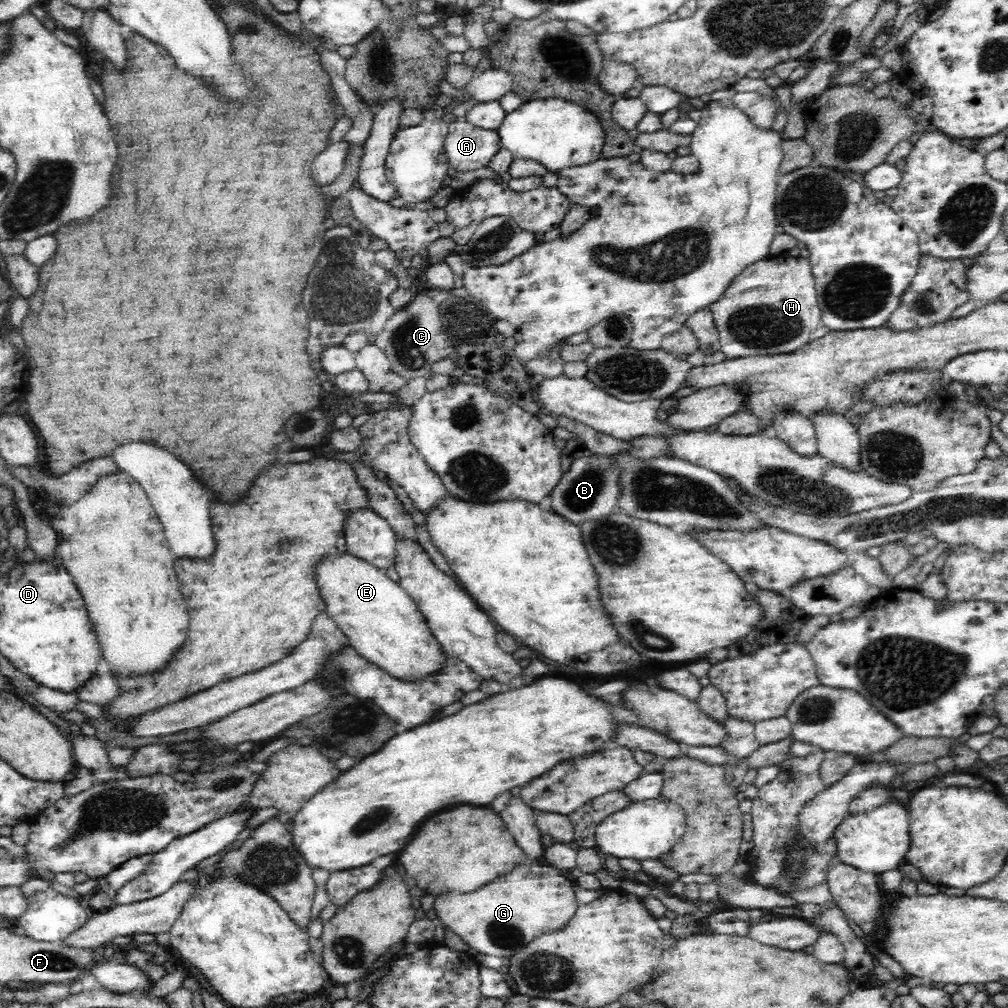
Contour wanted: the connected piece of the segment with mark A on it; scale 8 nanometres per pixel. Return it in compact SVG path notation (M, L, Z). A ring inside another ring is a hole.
M465 118L448 125L445 139L445 156L456 171L486 166L501 149L497 131L478 128Z

